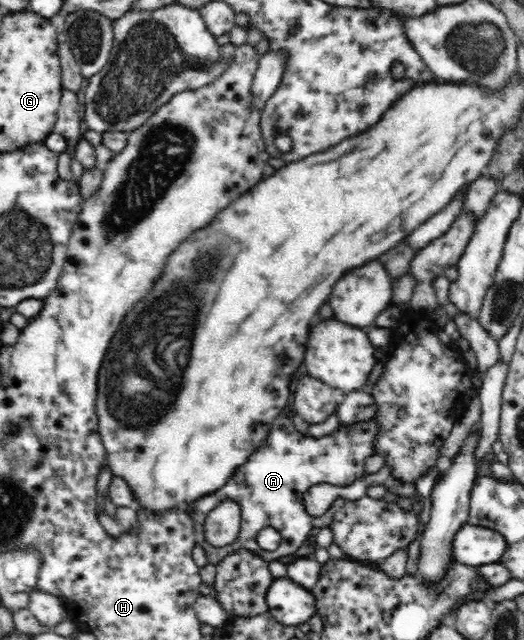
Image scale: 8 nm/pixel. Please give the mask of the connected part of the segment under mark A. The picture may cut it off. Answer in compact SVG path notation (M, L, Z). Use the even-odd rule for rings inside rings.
M278 416L272 428L261 444L262 452L254 452L248 458L248 464L242 464L232 480L220 490L211 491L202 499L188 503L183 508L194 520L196 544L206 553L210 564L218 564L225 556L240 549L250 550L262 557L267 563L276 562L282 556L294 555L294 552L306 542L310 531L315 527L329 527L335 512L344 506L346 500L335 497L328 510L322 516L308 514L304 504L304 493L317 484L328 483L334 487L348 486L356 478L365 476L365 462L373 455L373 438L377 432L377 424L373 419L364 422L354 422L329 433L328 436L314 437L310 433L300 433L294 428L294 423L288 417ZM226 500L236 500L241 512L241 530L232 544L220 547L212 545L204 536L206 518L211 510ZM272 527L281 536L281 542L274 551L262 549L256 541L261 530Z

